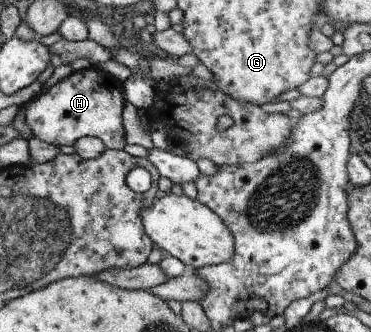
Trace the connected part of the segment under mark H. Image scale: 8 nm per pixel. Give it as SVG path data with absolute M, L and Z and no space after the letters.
M92 66L86 70L72 71L46 92L31 99L26 102L28 106L24 107L24 120L37 140L58 147L72 147L79 138L91 136L98 138L105 149L120 151L124 147L123 84L107 72Z

